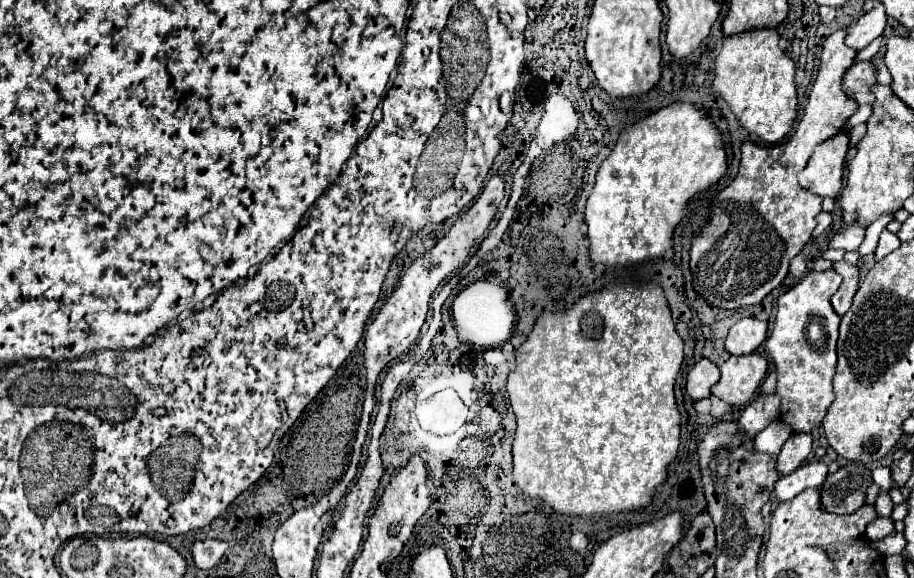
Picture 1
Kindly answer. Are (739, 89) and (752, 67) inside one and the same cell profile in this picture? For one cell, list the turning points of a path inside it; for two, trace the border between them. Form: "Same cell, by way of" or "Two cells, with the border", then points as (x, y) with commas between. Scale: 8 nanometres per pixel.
Same cell, by way of (747, 79)

